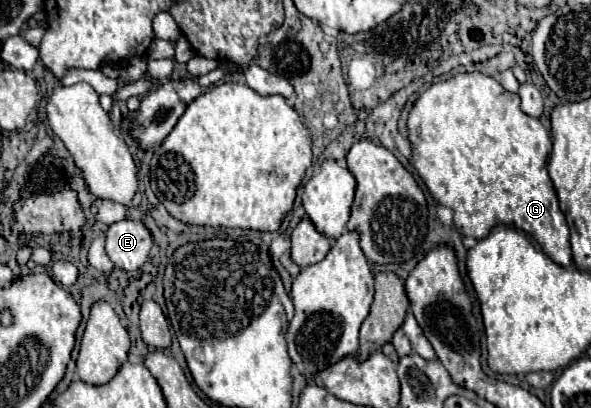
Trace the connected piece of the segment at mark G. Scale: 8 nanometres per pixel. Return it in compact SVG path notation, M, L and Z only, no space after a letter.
M480 71L458 73L446 81L434 83L416 99L408 115L406 131L412 147L412 167L426 183L432 197L454 211L454 227L458 233L480 239L488 235L488 229L492 229L496 221L504 221L504 225L516 225L534 235L544 253L558 265L568 267L572 263L570 231L548 175L552 141L536 117L528 117L520 111L520 97L516 97L516 93L506 91L494 77Z

